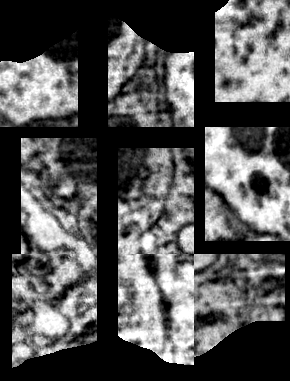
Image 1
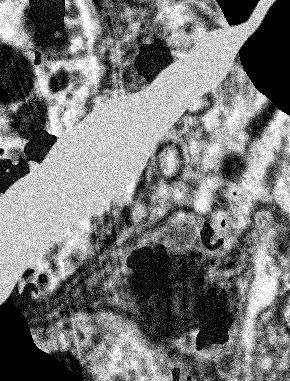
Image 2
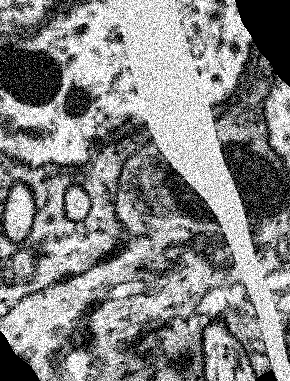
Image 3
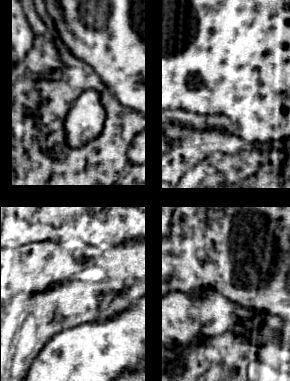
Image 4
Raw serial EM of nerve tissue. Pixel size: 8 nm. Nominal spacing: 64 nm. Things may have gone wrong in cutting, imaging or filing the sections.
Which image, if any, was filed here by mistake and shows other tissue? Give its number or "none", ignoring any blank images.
none

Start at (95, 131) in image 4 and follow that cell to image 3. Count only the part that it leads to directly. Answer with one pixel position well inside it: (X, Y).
(18, 217)

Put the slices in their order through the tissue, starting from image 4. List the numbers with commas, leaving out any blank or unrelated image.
4, 3, 1, 2

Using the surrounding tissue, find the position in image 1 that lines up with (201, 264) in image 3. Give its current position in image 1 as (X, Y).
(72, 210)

